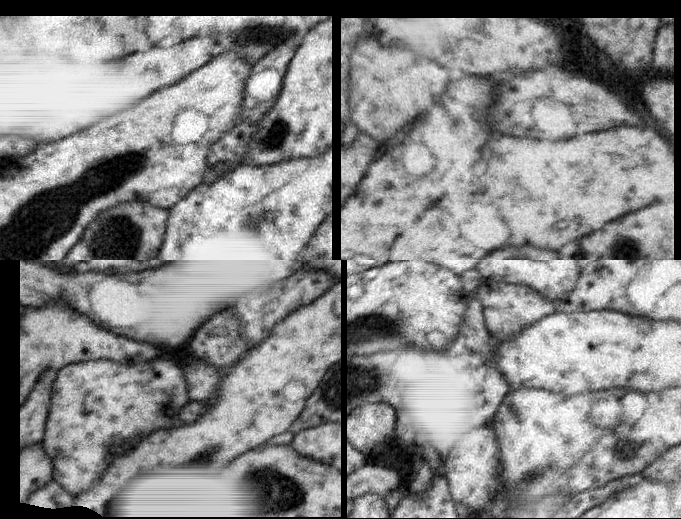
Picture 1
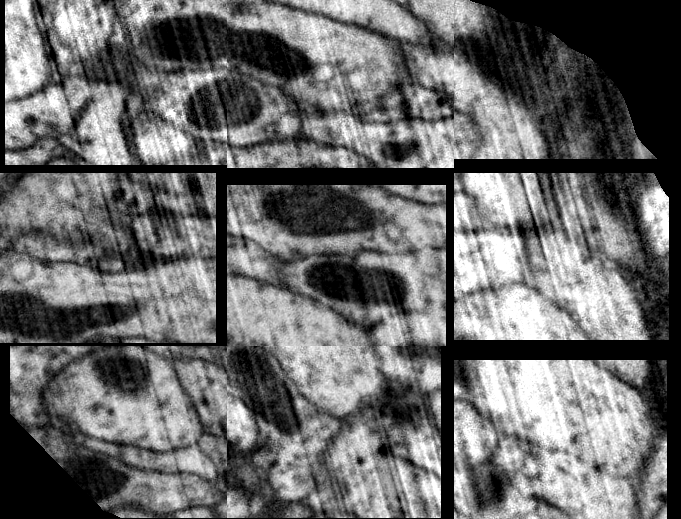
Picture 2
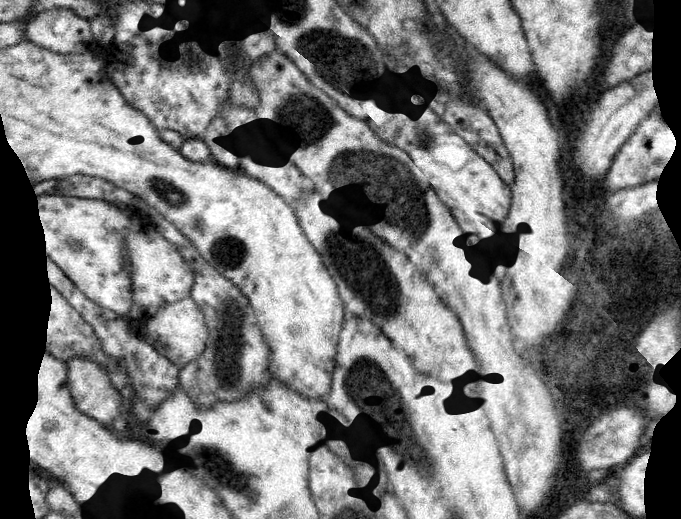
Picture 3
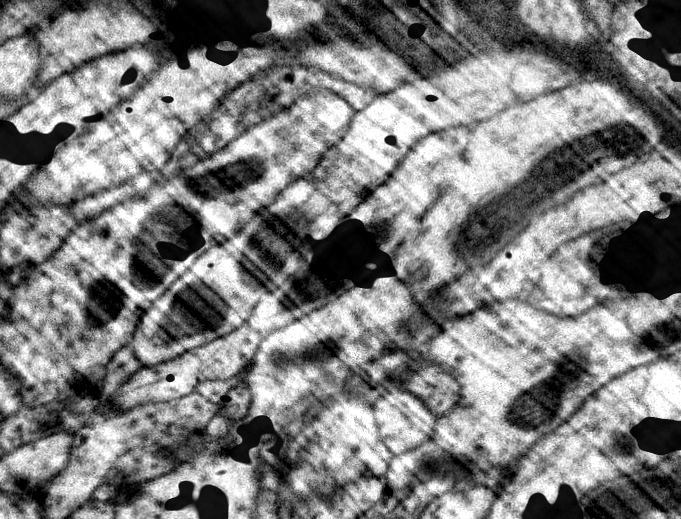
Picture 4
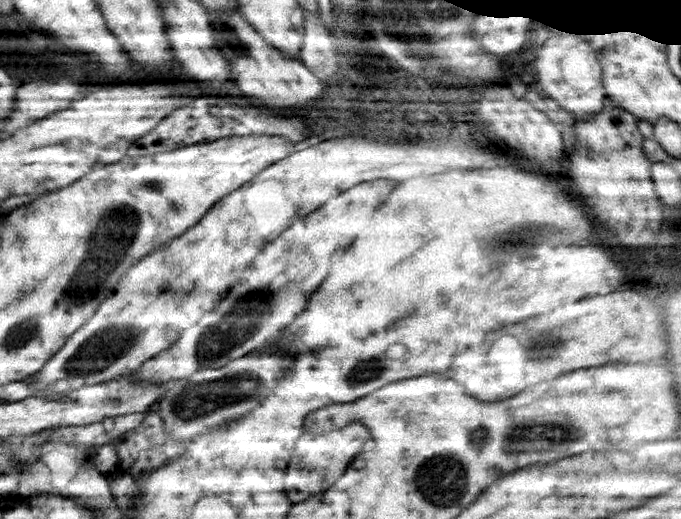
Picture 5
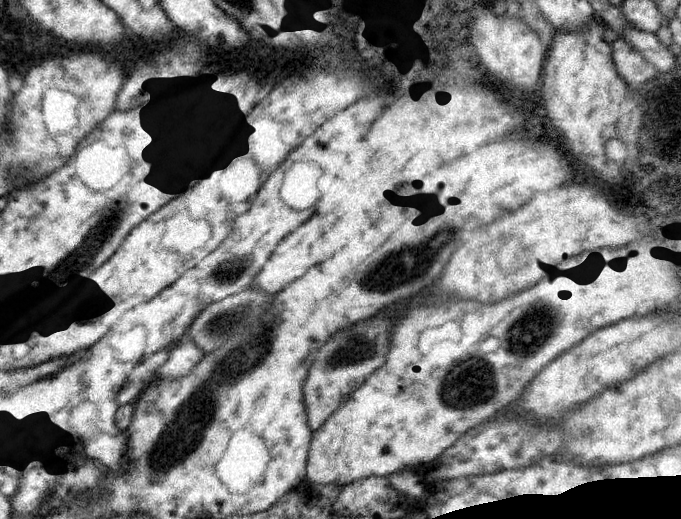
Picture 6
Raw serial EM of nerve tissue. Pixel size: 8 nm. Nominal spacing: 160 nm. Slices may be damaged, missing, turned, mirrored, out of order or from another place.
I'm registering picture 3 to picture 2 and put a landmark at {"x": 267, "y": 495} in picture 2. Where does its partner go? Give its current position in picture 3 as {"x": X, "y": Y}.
{"x": 163, "y": 424}

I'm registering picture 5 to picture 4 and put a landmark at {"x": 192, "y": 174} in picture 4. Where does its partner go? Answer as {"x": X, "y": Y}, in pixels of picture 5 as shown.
{"x": 147, "y": 174}

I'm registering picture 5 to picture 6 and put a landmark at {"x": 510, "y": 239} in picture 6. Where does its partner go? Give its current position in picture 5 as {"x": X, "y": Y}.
{"x": 503, "y": 350}

